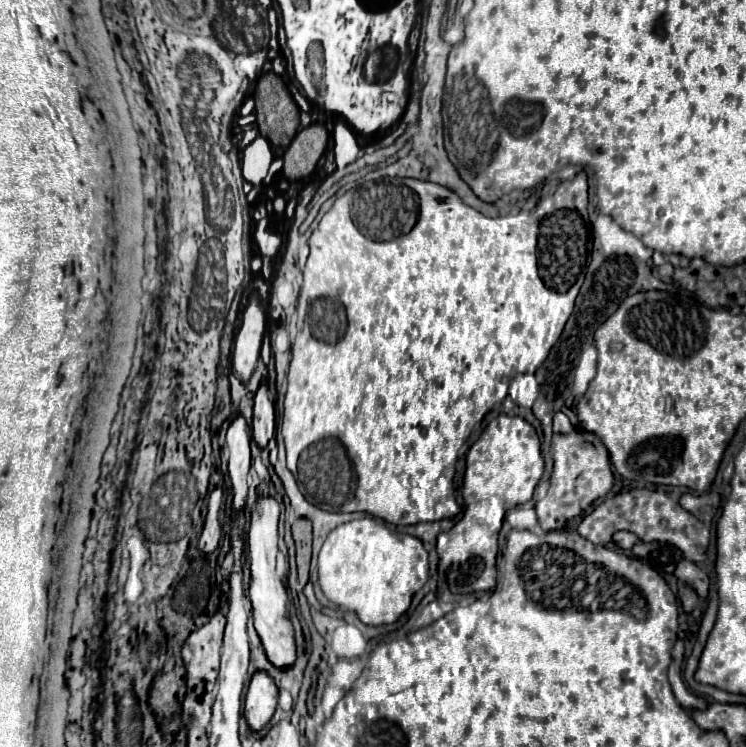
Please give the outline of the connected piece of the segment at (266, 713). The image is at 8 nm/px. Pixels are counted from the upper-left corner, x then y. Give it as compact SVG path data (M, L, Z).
M257 670L249 682L245 698L245 718L251 730L261 730L273 716L279 700L279 688L269 672Z

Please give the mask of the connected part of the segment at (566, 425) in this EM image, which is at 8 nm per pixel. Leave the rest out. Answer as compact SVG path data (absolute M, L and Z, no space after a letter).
M557 412L555 418L553 418L553 432L561 432L561 434L567 434L573 430L573 424L571 420L563 414L563 412Z

